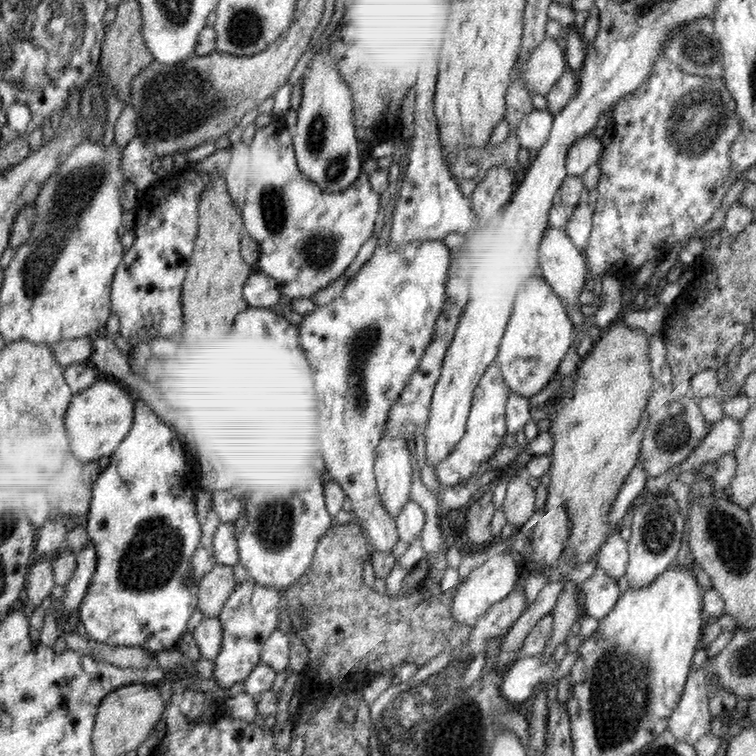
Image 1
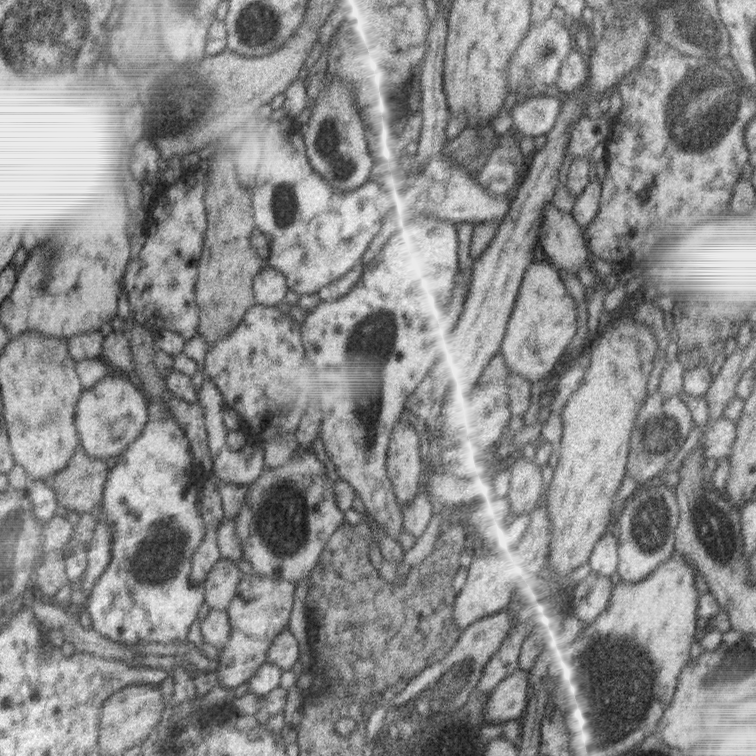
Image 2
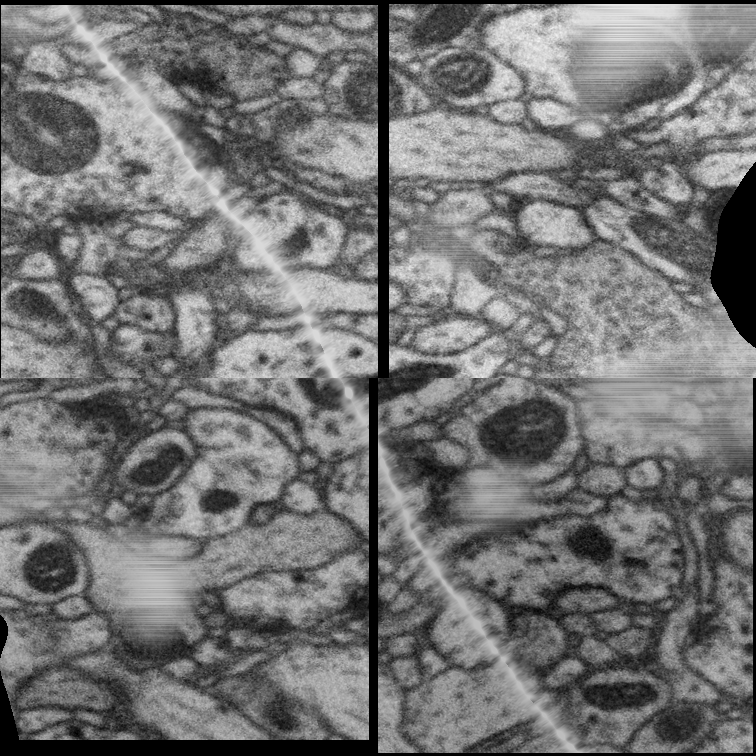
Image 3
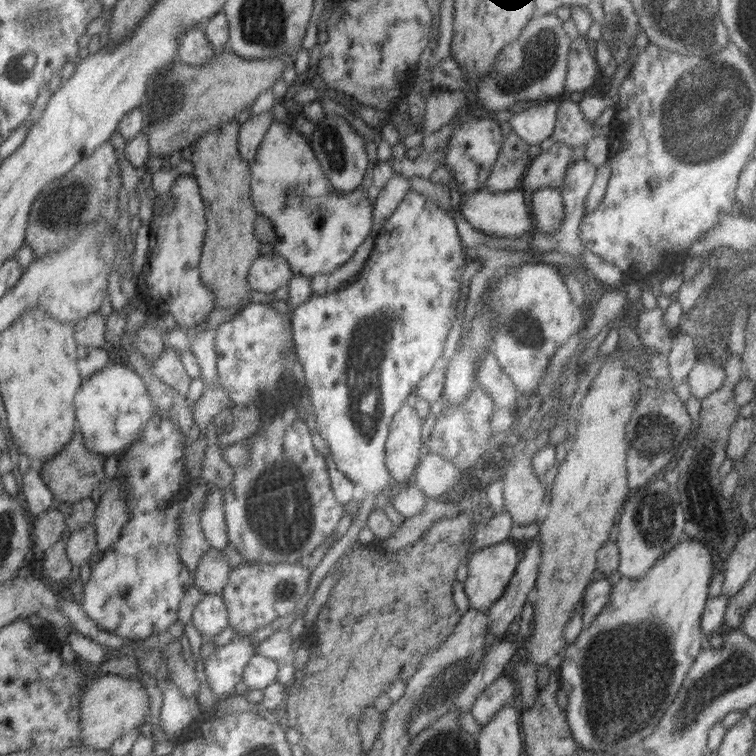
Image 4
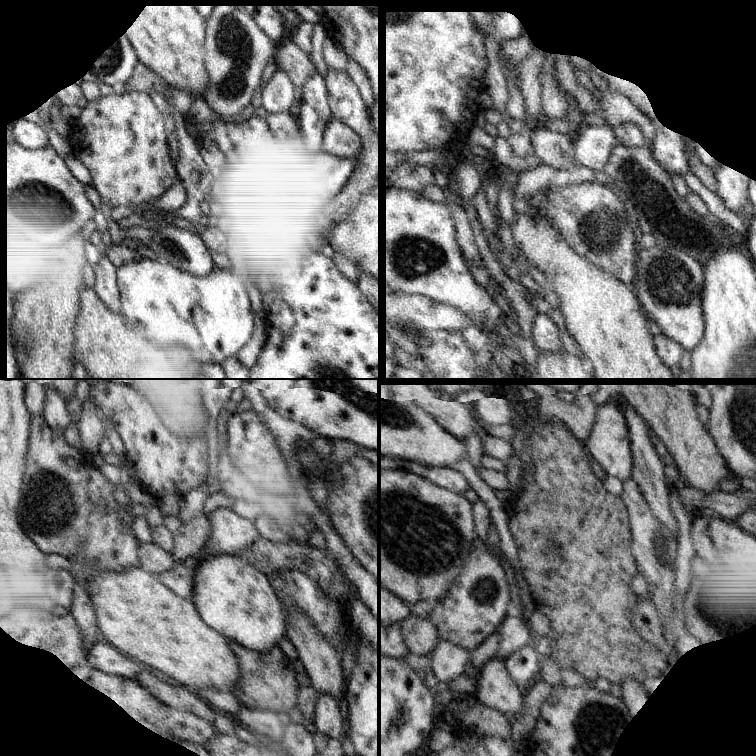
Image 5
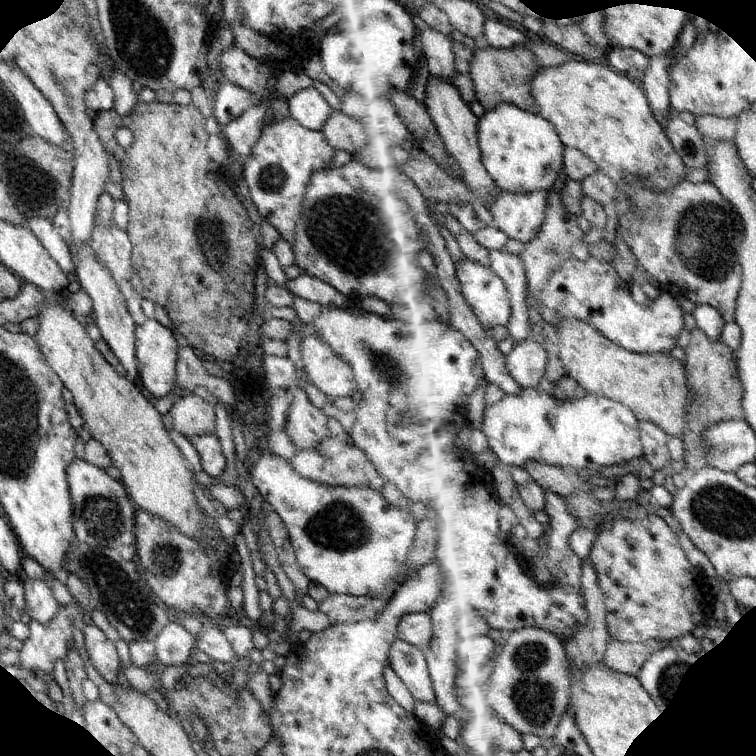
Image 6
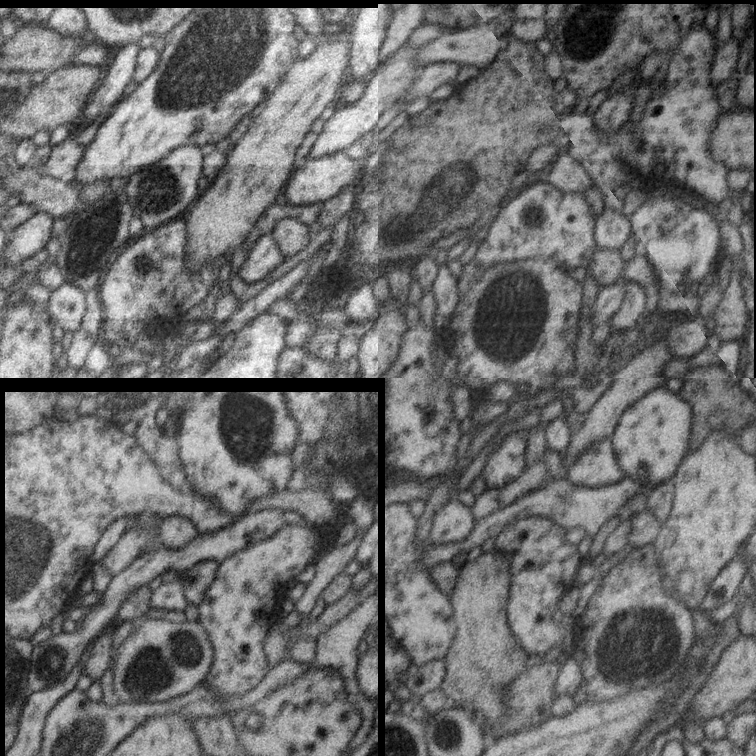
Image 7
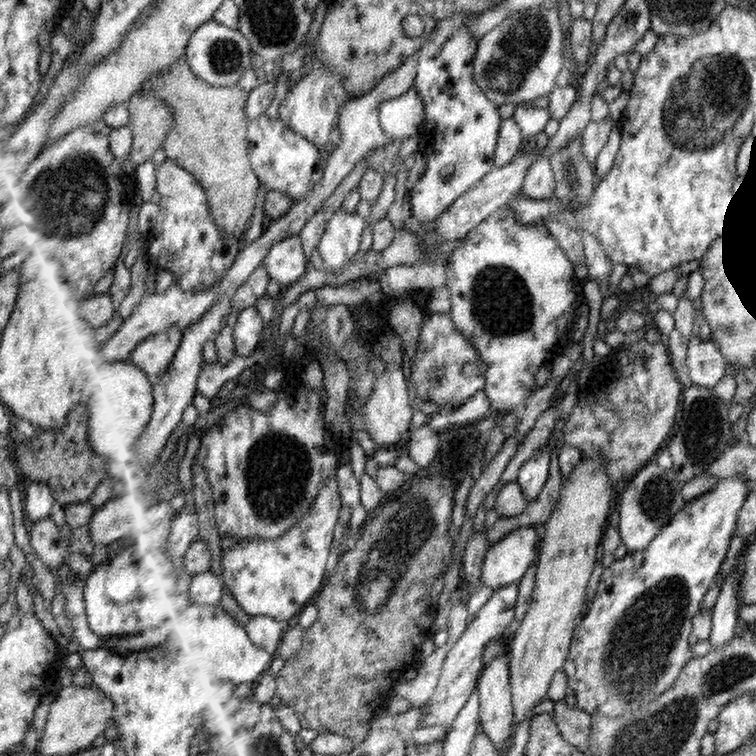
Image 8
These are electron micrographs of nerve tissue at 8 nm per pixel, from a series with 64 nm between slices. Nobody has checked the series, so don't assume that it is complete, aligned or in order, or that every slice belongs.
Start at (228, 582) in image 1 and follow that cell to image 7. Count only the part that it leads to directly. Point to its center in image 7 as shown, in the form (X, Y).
(607, 263)

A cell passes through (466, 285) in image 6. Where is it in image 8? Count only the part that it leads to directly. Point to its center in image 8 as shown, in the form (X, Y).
(249, 330)

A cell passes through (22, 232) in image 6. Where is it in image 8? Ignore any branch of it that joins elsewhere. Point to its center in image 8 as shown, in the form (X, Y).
(496, 700)

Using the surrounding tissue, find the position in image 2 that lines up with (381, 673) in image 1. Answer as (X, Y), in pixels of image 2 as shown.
(375, 687)

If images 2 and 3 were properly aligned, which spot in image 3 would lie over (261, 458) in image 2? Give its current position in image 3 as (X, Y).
(472, 467)

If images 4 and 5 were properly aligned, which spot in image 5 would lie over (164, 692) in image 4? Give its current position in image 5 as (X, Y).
(476, 746)

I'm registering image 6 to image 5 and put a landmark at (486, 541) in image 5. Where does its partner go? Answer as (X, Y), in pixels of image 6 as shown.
(277, 228)

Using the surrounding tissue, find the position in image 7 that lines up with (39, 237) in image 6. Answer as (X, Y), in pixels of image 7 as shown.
(394, 22)

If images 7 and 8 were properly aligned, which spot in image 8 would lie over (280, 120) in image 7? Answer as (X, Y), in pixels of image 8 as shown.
(558, 605)

